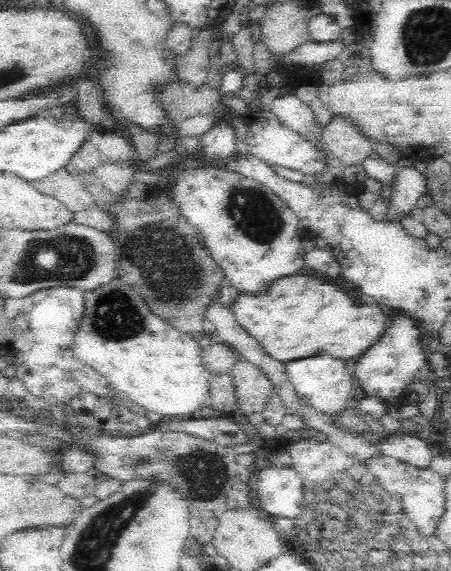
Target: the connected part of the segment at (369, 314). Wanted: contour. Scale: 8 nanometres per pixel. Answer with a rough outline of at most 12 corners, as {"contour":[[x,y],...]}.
{"contour":[[309,275],[241,292],[231,311],[283,363],[351,363],[390,323]]}

